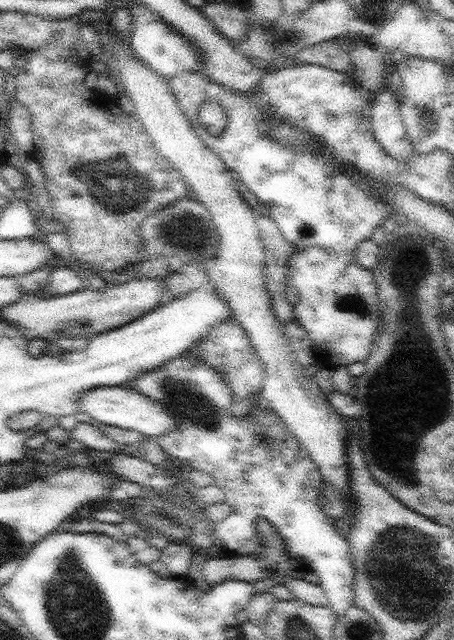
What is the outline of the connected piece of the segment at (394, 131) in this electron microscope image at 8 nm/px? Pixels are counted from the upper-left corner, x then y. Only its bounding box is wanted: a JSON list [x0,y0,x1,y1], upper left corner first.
[372,87,415,162]

